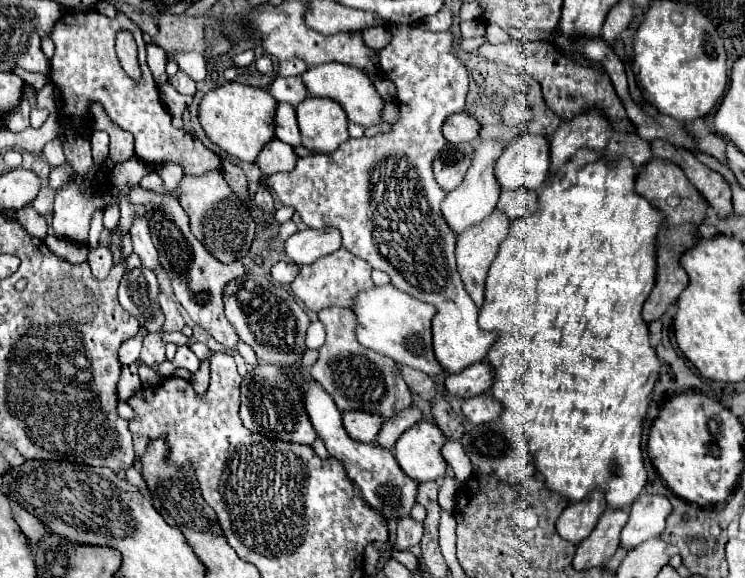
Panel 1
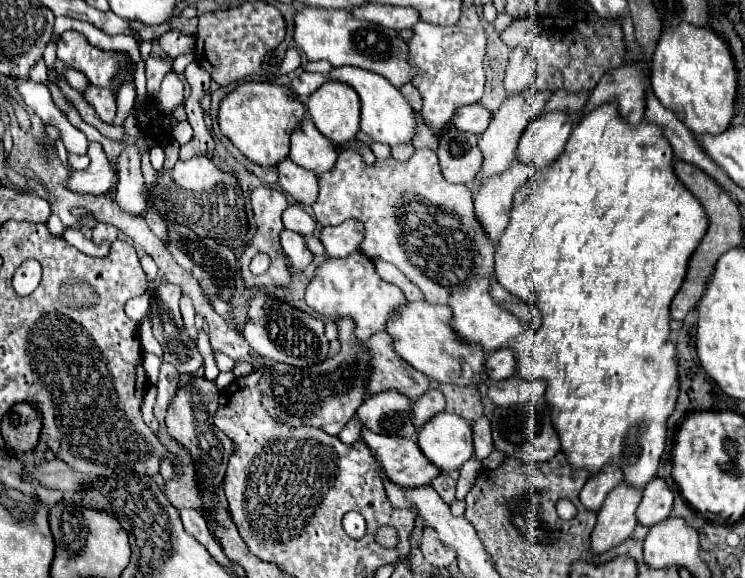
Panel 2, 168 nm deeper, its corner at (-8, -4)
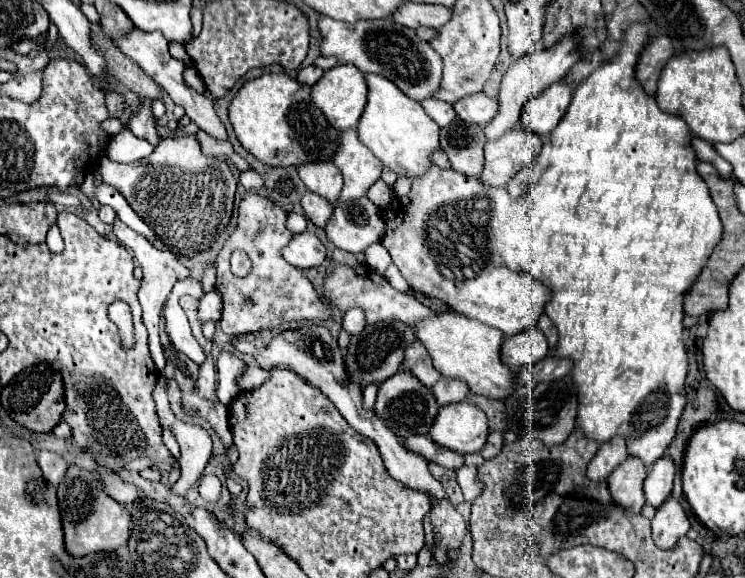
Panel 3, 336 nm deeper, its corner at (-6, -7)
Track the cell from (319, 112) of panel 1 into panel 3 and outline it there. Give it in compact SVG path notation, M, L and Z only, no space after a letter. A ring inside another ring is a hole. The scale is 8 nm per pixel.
M336 65L330 71L324 73L324 77L312 87L312 101L318 105L326 121L336 129L336 131L348 131L356 129L360 115L366 105L366 81L364 75L354 67L354 65Z

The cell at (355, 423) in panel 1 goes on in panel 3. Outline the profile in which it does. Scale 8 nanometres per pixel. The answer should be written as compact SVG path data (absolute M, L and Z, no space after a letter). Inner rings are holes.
M398 371L390 379L386 379L386 383L380 385L376 403L374 403L374 413L378 419L382 419L386 423L386 427L396 437L406 439L412 435L426 435L430 431L432 421L438 413L438 403L434 403L430 389L422 387L422 383L418 383L418 379L414 379L414 375L410 375L408 371Z

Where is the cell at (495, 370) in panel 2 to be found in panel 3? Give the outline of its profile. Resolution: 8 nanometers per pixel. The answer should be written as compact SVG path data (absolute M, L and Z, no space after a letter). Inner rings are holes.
M536 327L504 339L502 351L500 351L502 363L508 365L510 369L530 365L546 355L548 355L548 343L546 343L544 335L540 333L540 329L536 329Z

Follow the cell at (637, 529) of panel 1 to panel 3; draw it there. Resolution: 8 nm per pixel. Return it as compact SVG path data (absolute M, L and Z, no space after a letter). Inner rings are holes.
M670 457L658 459L650 469L644 481L644 497L646 503L652 507L660 507L672 493L672 479L674 479L674 463Z

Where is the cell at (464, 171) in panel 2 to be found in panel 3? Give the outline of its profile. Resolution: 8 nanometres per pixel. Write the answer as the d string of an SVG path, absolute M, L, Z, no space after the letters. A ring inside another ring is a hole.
M454 119L448 127L440 129L440 149L448 155L454 171L480 177L484 169L484 143L482 127Z

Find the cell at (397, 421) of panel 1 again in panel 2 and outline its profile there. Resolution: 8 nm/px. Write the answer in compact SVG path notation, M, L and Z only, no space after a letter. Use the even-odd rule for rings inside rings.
M432 388L428 390L424 396L420 396L420 400L414 402L412 406L412 416L414 416L414 424L422 426L424 422L428 422L434 414L442 412L446 406L446 398L442 394L442 390Z

